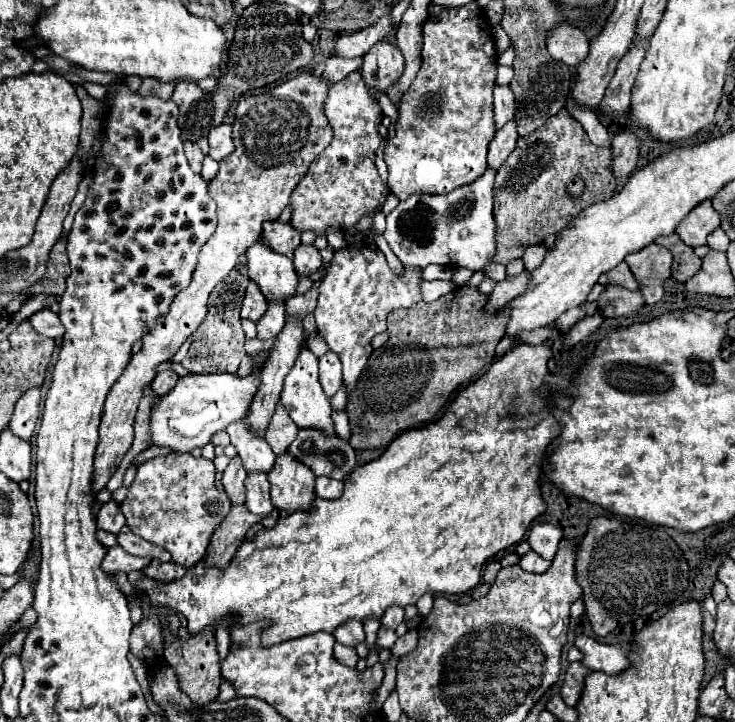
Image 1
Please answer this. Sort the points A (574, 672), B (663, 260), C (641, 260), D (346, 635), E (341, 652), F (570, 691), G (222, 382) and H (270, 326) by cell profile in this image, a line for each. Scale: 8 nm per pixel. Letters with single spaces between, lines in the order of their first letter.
A F
B C
D
E
G
H

